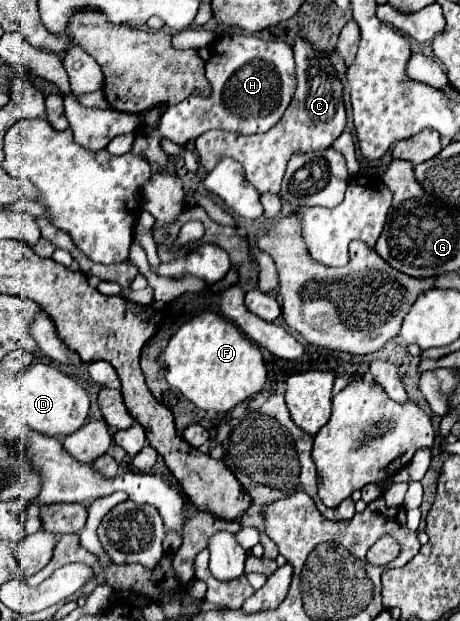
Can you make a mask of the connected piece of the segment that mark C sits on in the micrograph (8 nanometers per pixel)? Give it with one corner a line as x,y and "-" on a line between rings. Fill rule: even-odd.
305,39
295,41
293,53
297,63
299,83
293,101
287,107
287,113
277,121
275,127
271,127
267,133
261,135
237,135
221,129
199,135
195,141
195,149
199,155
199,163
205,169
205,175
213,171
213,167
221,157
233,157
243,165
247,181
257,189
259,195
263,193
279,195
281,179
293,155
327,149
343,133
347,123
345,105
343,105
343,85
339,83
329,59
323,53
317,53
313,45

